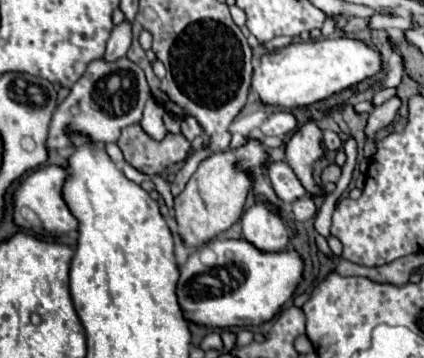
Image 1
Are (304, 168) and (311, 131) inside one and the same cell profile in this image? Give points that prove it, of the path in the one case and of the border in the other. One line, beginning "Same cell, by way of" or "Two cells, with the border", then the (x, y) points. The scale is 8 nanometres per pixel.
Same cell, by way of (298, 149)

